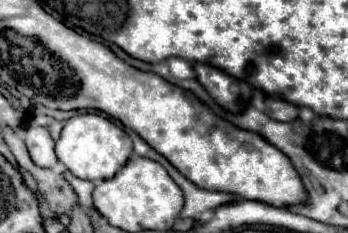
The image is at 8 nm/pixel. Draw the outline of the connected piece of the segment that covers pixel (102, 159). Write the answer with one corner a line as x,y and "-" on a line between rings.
79,114
73,116
65,122
61,130
61,138
55,144
57,158
67,166
67,170
81,178
81,180
103,180
103,178
113,178
121,168
127,158
133,154
133,142
121,130
115,126
109,118
103,118
99,114

